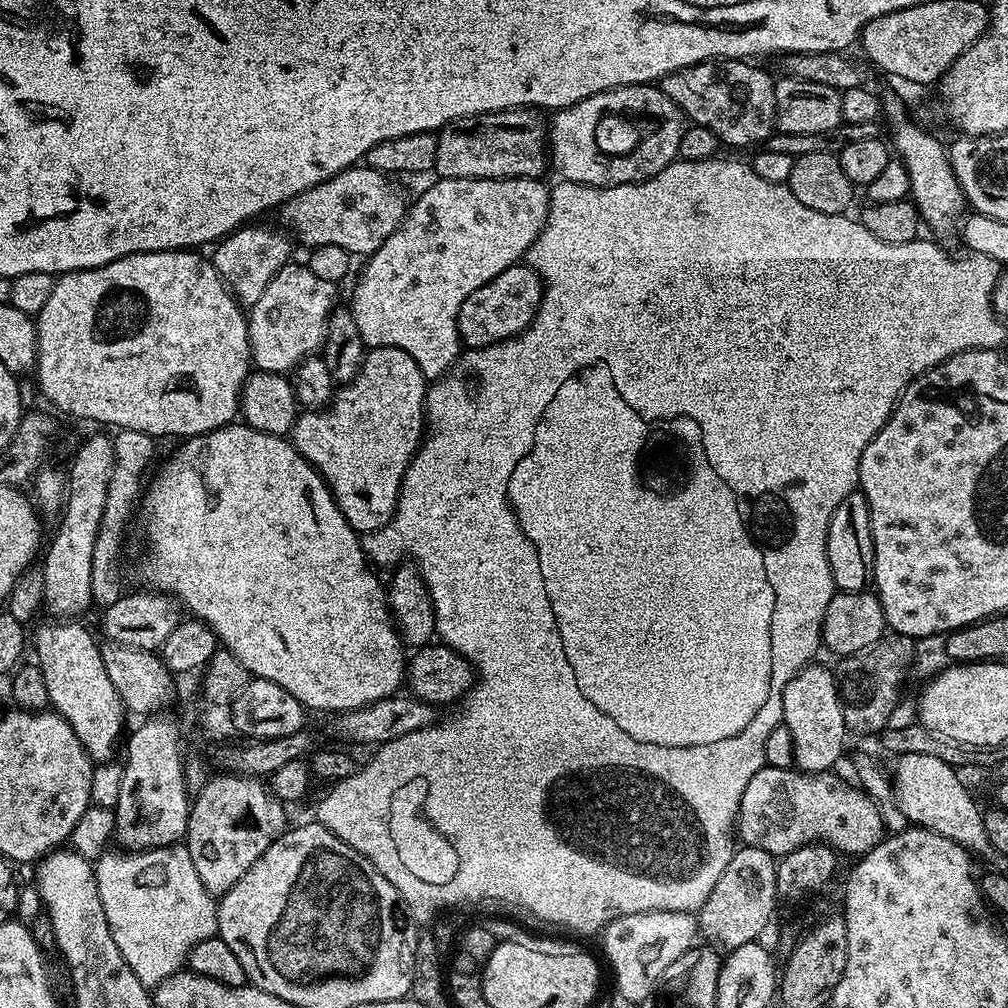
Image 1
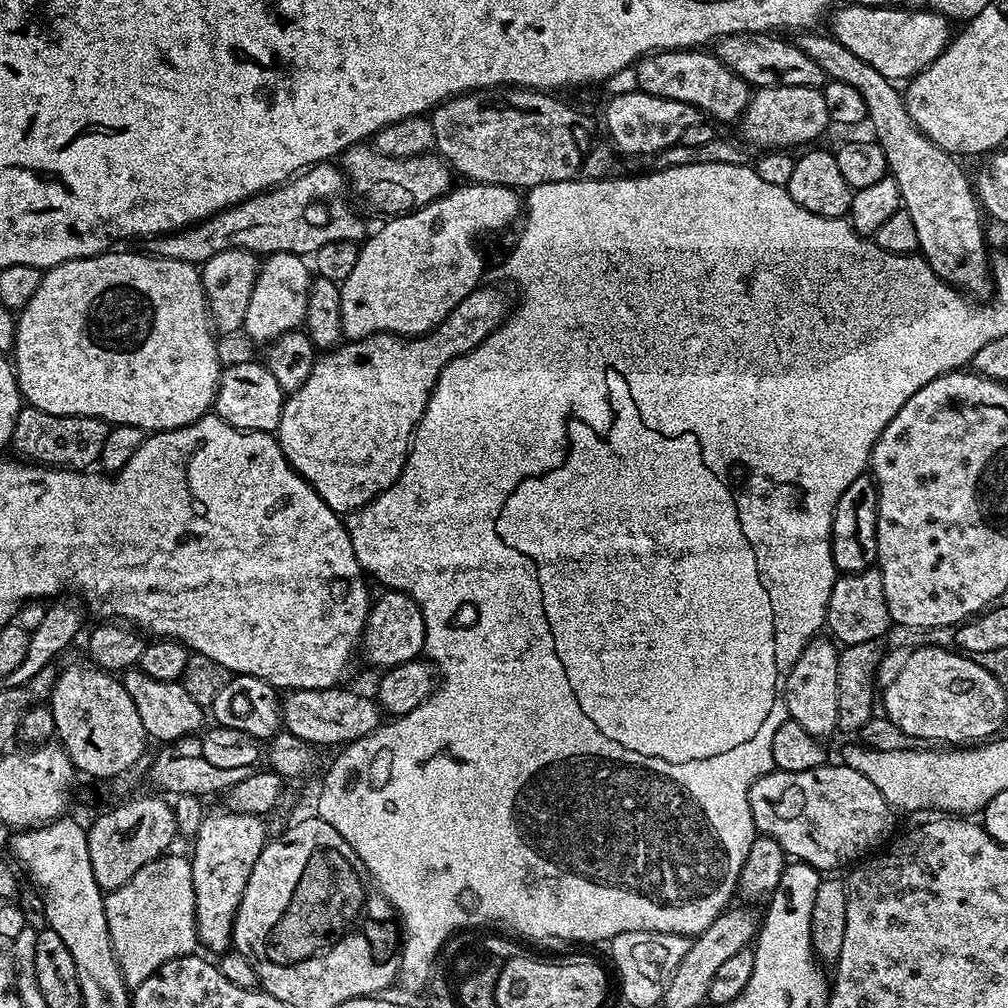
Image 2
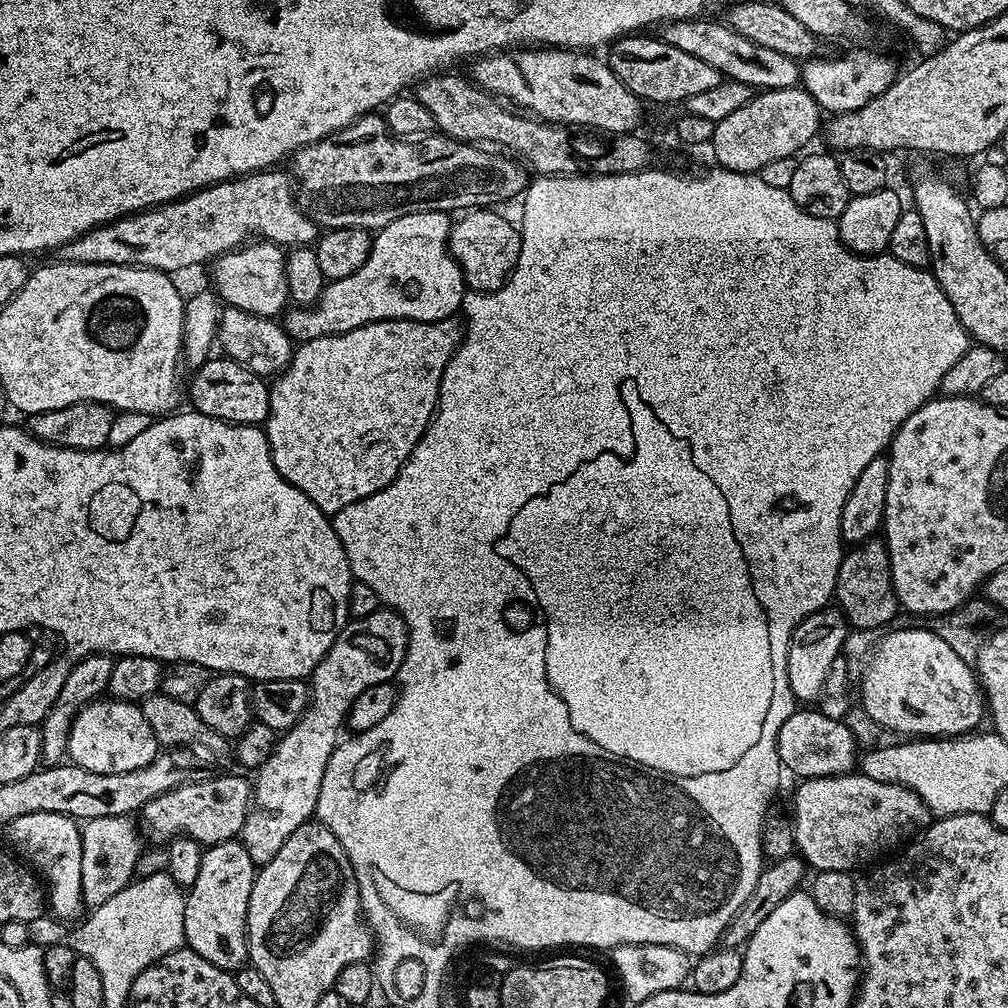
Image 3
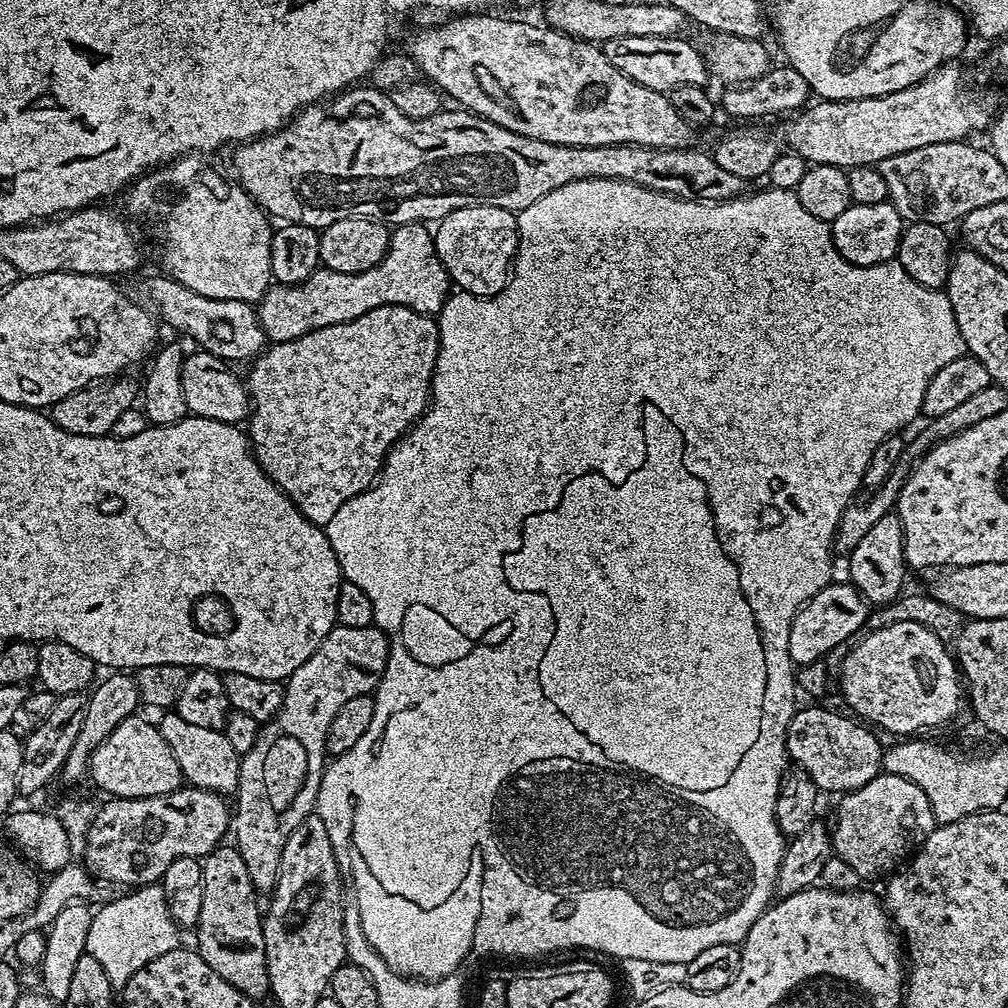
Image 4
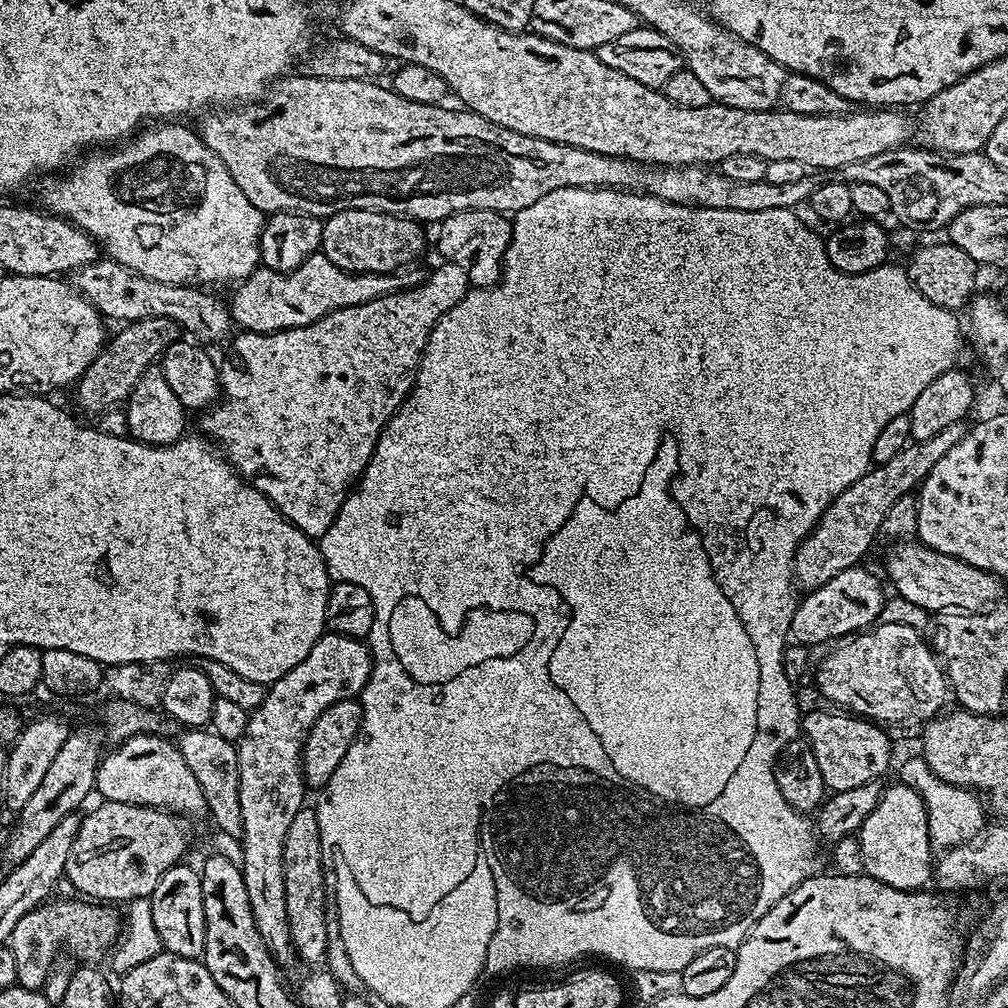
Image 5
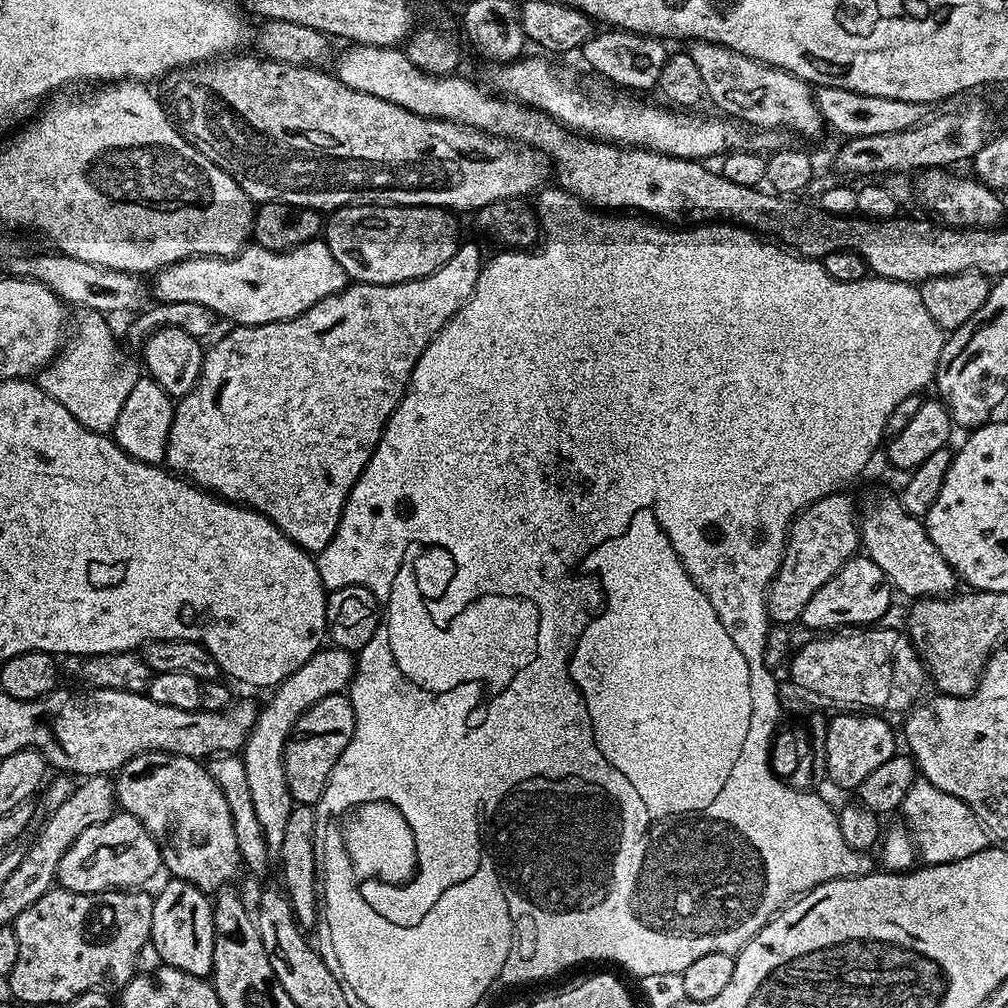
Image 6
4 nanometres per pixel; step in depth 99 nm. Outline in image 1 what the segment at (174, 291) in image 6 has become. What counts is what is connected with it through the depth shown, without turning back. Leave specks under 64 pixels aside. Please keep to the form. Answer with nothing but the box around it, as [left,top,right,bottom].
[350,176,550,382]

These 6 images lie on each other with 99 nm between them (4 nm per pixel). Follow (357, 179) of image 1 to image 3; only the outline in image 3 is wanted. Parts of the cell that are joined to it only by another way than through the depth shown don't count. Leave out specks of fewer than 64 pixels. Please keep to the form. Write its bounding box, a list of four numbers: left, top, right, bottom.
[58,170,318,274]

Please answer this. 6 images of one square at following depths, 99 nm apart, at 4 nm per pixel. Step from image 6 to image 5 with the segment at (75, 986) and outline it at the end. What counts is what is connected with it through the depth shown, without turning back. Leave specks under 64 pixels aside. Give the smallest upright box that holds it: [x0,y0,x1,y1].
[10,898,118,989]

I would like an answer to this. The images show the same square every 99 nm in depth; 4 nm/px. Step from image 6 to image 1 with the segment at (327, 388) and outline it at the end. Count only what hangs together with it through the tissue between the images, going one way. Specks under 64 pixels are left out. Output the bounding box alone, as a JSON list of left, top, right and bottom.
[290,262,544,534]

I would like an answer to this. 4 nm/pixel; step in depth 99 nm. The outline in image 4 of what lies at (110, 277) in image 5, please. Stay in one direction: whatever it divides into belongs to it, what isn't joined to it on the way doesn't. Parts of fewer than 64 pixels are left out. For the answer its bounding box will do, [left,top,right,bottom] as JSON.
[141,274,265,362]

